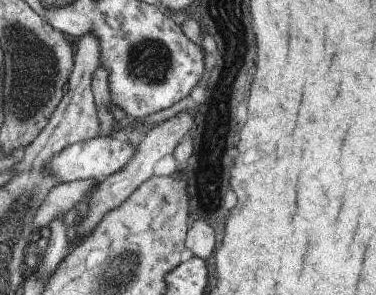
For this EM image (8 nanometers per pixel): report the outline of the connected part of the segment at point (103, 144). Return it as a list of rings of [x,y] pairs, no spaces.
[[[98,135],[89,140],[72,144],[53,156],[51,161],[39,173],[54,174],[57,183],[66,183],[76,179],[97,179],[101,182],[107,175],[121,170],[121,167],[132,157],[135,148],[123,138],[112,138]]]

